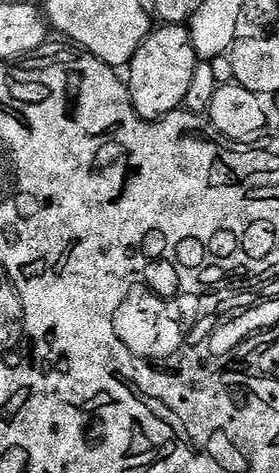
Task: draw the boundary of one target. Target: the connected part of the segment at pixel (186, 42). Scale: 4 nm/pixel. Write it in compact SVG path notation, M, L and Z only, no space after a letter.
M166 24L163 29L154 28L141 44L140 52L132 58L133 70L127 76L129 93L133 97L133 106L137 108L137 114L145 121L160 121L162 117L176 114L177 109L189 97L193 89L193 76L197 73L199 58L193 46L190 30L184 24Z

